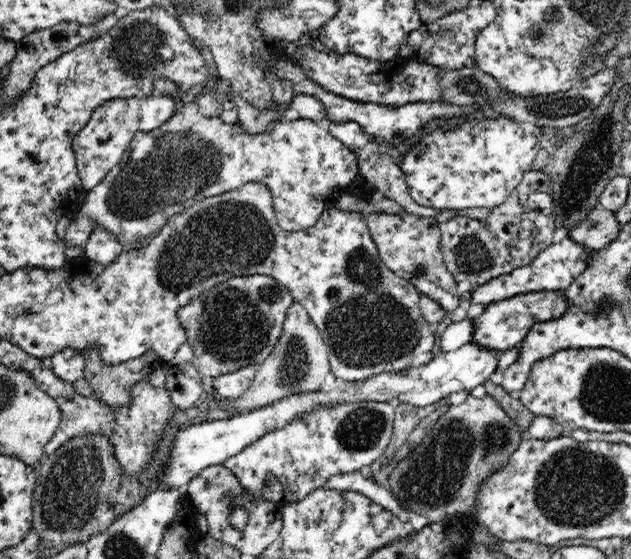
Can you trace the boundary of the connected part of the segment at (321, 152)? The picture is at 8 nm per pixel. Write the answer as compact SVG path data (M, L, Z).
M192 101L182 104L159 128L134 136L120 164L111 168L100 184L84 193L77 218L72 218L66 231L65 242L67 246L84 247L90 232L98 224L117 236L123 245L124 242L138 242L140 238L157 233L170 216L184 212L195 201L236 190L246 182L258 182L270 188L275 217L282 230L301 231L314 226L324 210L334 208L346 191L345 187L359 175L356 155L320 123L304 118L290 121L282 117L272 120L264 131L250 134L239 122L226 123L219 115L202 115L198 103Z

